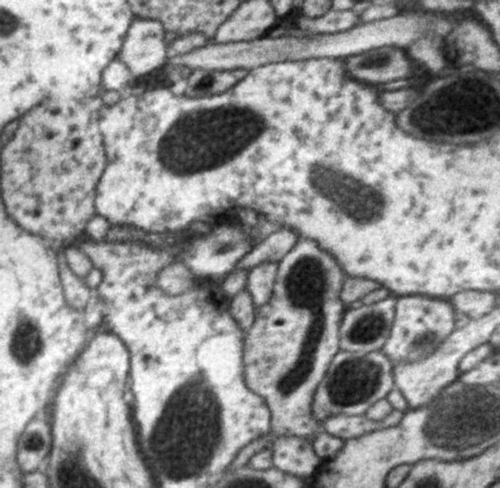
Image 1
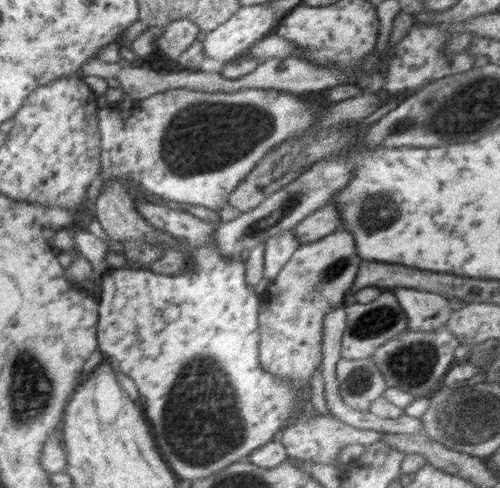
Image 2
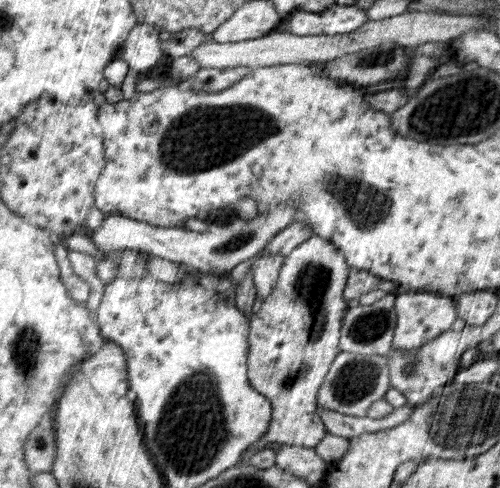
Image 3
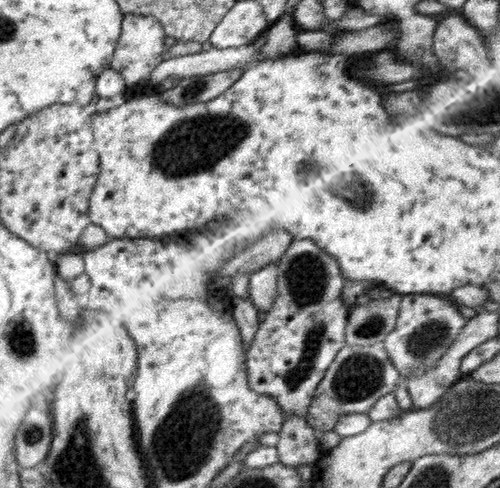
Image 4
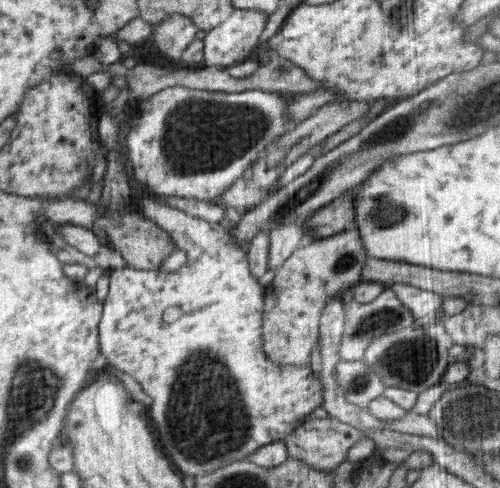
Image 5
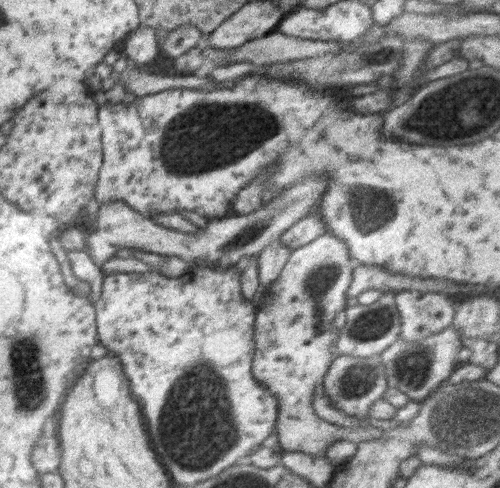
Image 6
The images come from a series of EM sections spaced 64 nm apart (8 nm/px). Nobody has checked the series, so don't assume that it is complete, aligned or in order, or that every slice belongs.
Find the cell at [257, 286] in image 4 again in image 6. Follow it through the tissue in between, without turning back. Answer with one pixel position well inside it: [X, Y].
[272, 260]

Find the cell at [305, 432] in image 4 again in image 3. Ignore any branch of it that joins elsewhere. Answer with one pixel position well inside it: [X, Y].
[304, 462]

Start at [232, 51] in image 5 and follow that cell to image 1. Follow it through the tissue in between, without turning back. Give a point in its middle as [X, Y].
[255, 17]

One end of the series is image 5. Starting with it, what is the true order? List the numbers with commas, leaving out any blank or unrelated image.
5, 2, 6, 3, 1, 4

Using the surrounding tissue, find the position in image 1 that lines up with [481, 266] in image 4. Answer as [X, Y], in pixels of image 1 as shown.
[476, 270]

